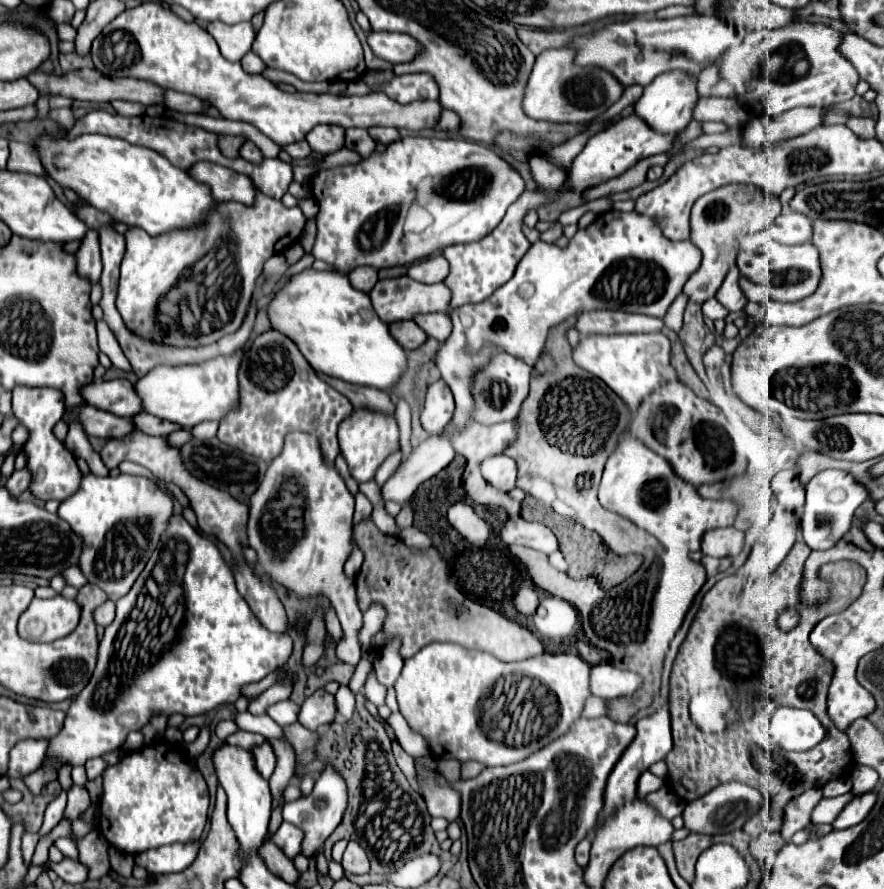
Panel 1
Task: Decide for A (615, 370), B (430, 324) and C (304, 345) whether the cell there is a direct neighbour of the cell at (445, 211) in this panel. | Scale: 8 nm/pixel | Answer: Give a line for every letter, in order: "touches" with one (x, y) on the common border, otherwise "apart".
A: apart
B: apart
C: touches (341, 273)

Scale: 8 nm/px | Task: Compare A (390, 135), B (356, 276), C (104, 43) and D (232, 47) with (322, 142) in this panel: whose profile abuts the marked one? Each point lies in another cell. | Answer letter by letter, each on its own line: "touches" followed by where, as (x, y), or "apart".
A: apart
B: apart
C: touches (327, 124)
D: apart

